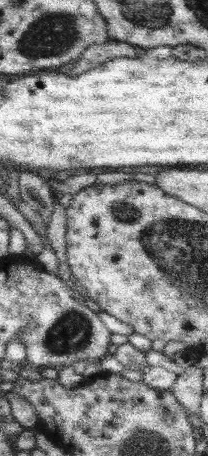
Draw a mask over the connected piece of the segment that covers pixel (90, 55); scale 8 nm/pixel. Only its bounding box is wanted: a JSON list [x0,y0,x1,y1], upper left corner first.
[74,39,137,74]

